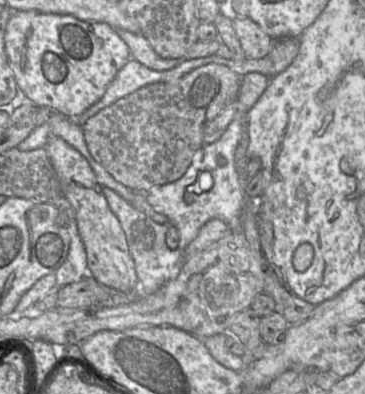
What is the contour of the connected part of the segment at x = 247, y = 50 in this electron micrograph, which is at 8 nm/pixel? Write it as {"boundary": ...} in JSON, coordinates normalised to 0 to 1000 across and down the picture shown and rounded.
{"boundary":[[[649,41],[636,53],[671,150],[715,150],[734,140],[748,96],[679,43]]]}

